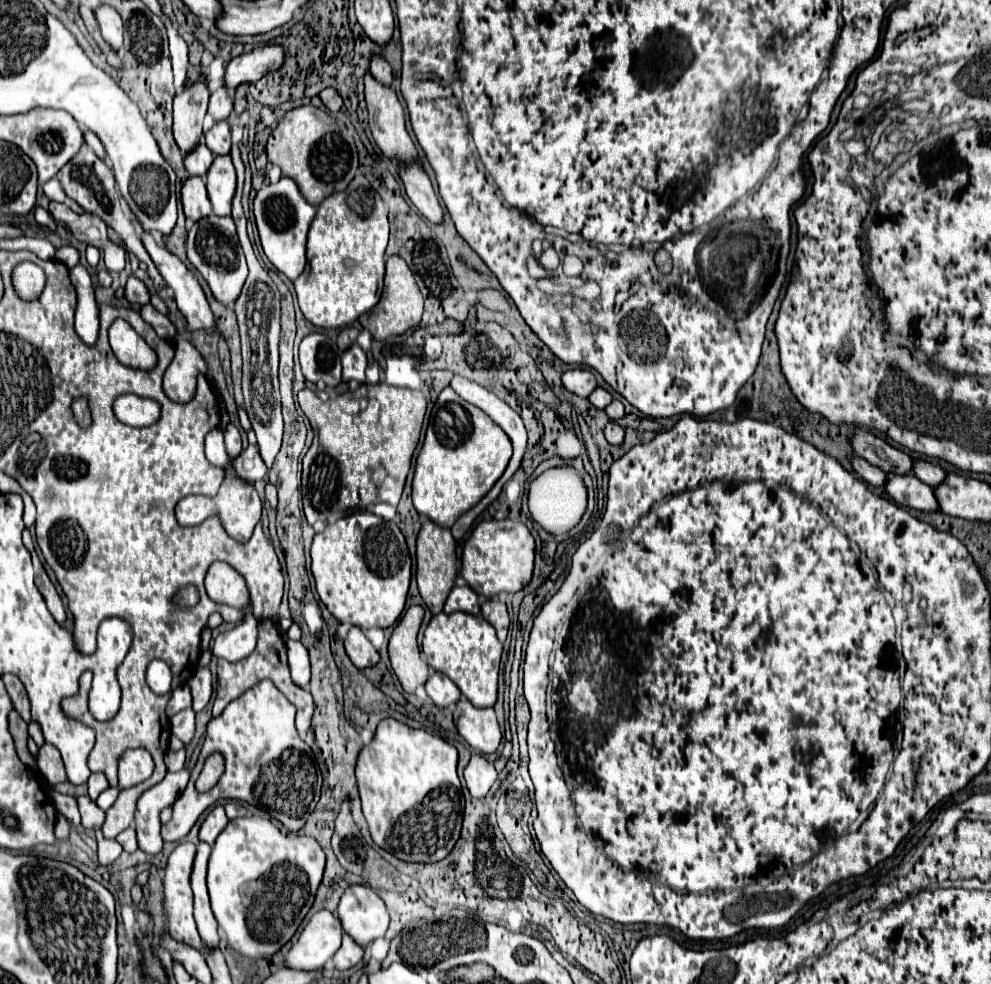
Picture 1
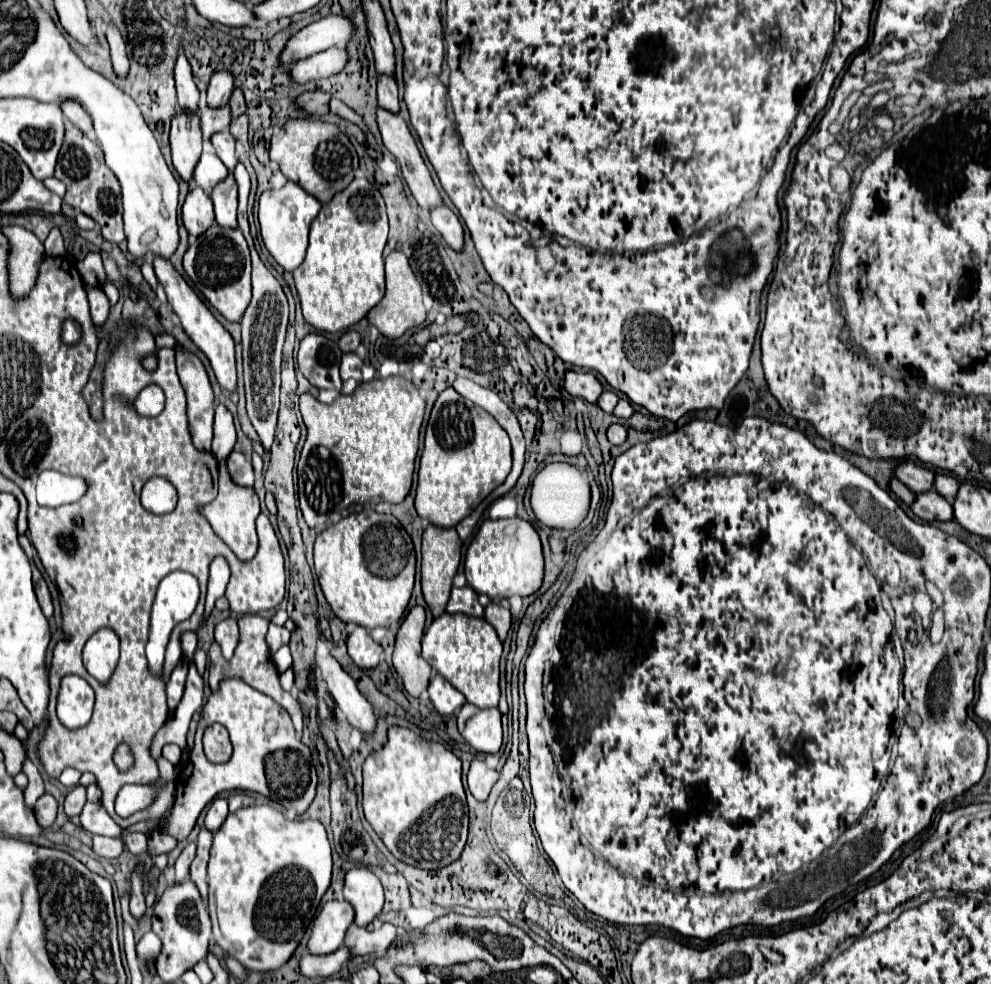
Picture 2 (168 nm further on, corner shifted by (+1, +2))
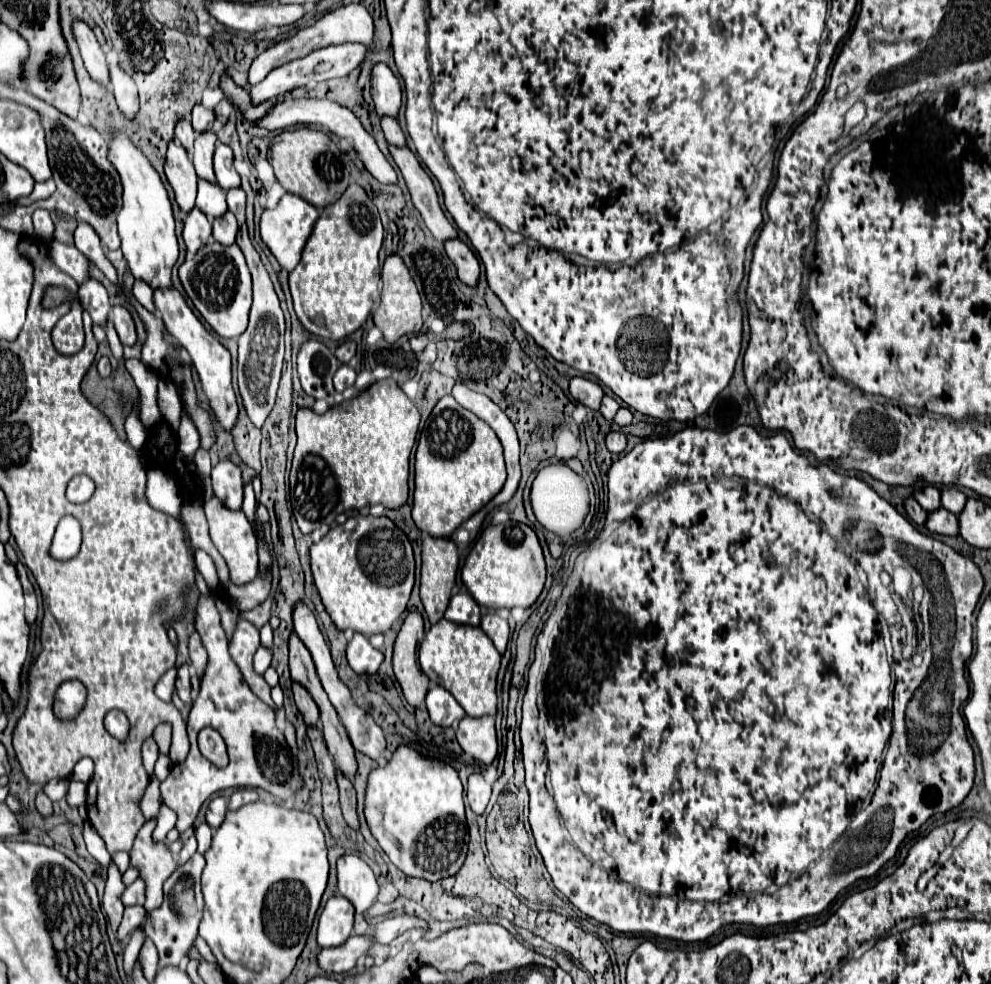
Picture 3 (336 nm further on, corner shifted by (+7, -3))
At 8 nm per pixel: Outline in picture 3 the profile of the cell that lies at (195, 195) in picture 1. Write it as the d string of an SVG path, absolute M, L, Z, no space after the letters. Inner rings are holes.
M198 208L190 210L190 214L186 214L184 230L182 230L182 238L186 242L188 252L196 254L196 250L206 244L210 234L212 234L212 224L206 218L206 214L202 214L202 210Z

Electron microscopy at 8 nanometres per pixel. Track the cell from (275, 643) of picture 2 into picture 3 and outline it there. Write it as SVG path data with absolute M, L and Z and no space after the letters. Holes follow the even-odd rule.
M260 646L256 656L254 656L254 670L258 674L264 674L264 670L270 666L272 662L272 648L266 648L266 646Z

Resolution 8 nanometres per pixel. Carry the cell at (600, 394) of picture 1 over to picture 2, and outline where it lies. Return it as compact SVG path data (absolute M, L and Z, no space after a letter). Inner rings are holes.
M604 391L602 395L600 395L600 399L598 399L598 405L606 411L606 413L612 413L614 411L614 407L616 407L616 403L618 403L618 395L614 393L614 391Z

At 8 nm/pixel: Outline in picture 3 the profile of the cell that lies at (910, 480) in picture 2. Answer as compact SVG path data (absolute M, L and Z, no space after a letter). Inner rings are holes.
M924 486L914 490L914 500L926 510L932 512L936 508L940 508L940 490L936 486Z

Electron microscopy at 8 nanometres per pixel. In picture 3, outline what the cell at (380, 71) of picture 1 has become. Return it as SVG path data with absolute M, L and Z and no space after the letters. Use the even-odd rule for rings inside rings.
M380 118L380 120L382 120L382 132L384 132L388 144L404 146L406 140L404 140L404 134L402 134L402 130L400 130L398 120L394 120L394 118Z

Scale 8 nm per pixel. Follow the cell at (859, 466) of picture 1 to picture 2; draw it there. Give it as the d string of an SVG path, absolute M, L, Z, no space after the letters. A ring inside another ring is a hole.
M892 479L892 481L890 481L890 489L892 489L892 491L896 493L896 497L900 497L906 505L912 505L912 503L916 501L916 495L914 495L904 483L900 483L898 479Z

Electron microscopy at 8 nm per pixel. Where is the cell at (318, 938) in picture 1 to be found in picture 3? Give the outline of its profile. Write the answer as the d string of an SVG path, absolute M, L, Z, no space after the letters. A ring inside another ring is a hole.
M332 896L320 914L316 934L318 946L334 948L344 944L352 932L352 926L354 926L354 908L350 906L350 902L346 902L344 896Z

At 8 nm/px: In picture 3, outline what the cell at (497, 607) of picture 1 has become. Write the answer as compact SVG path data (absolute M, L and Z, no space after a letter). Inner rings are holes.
M488 612L486 616L482 616L482 624L480 628L488 634L488 638L494 642L496 650L500 654L504 654L508 638L510 638L510 628L508 628L508 620L500 618L496 612Z

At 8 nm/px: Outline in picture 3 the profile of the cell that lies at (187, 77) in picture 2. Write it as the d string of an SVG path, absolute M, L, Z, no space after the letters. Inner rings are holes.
M180 118L178 120L178 126L176 126L176 142L180 142L188 150L188 154L190 154L192 144L194 144L194 128L188 122L188 118Z

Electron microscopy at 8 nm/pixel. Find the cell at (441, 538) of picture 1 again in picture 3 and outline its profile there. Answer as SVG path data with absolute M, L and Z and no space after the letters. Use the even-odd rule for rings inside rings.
M424 534L422 538L422 572L420 572L420 598L424 604L424 610L428 614L430 624L436 624L448 606L452 586L456 582L456 570L458 570L458 548L452 542L452 538L434 538L430 534Z

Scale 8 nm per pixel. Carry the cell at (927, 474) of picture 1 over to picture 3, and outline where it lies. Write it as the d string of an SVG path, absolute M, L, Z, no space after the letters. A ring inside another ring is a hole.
M946 486L946 488L942 488L940 490L940 494L942 494L942 506L946 508L946 510L950 510L952 514L960 514L962 512L962 508L964 508L964 504L966 504L966 494L964 492L960 492L958 488L954 488L954 486Z

